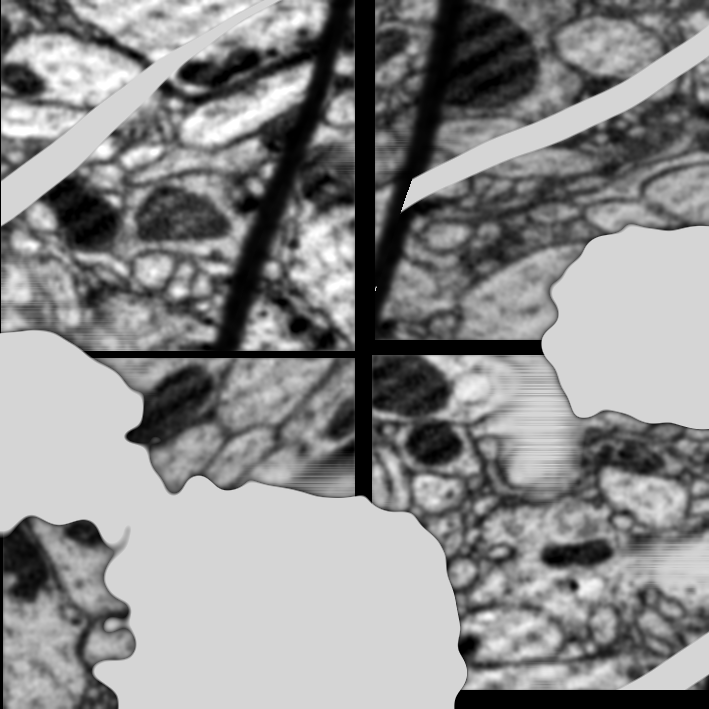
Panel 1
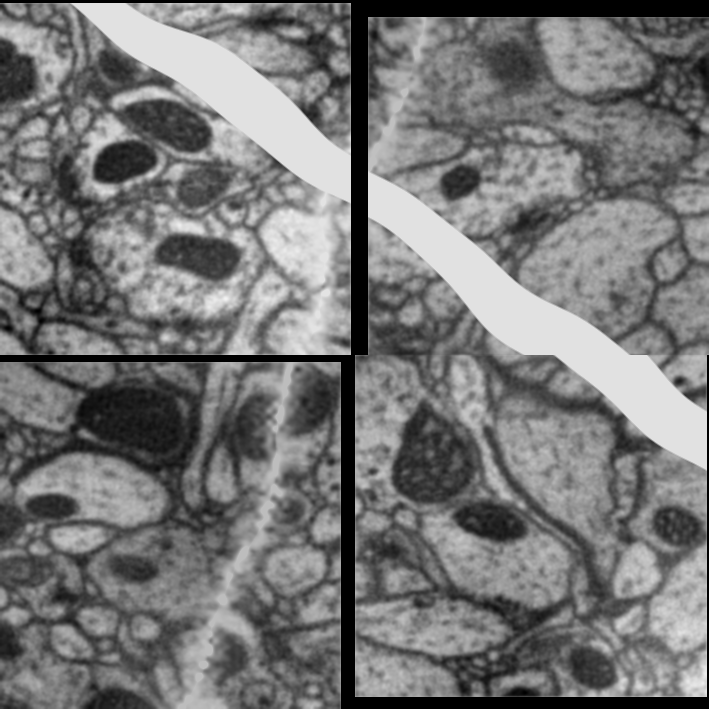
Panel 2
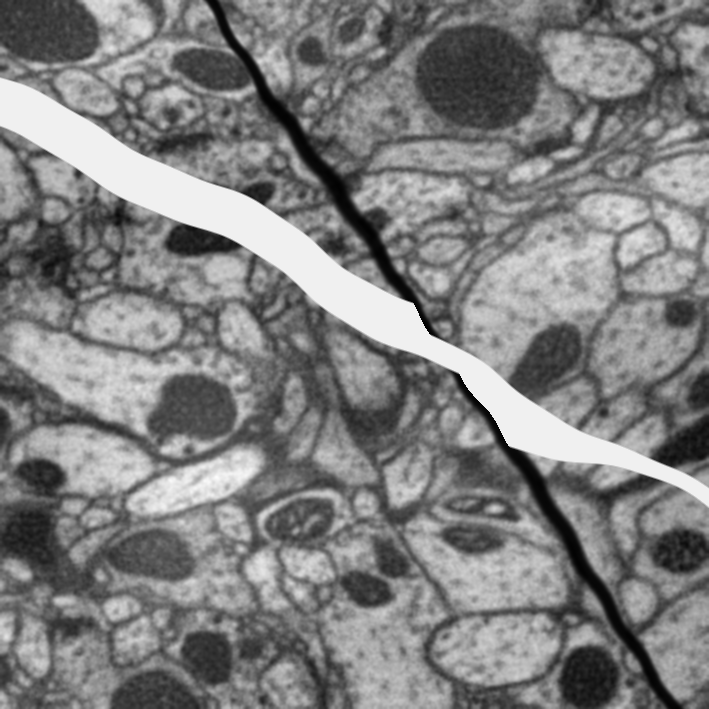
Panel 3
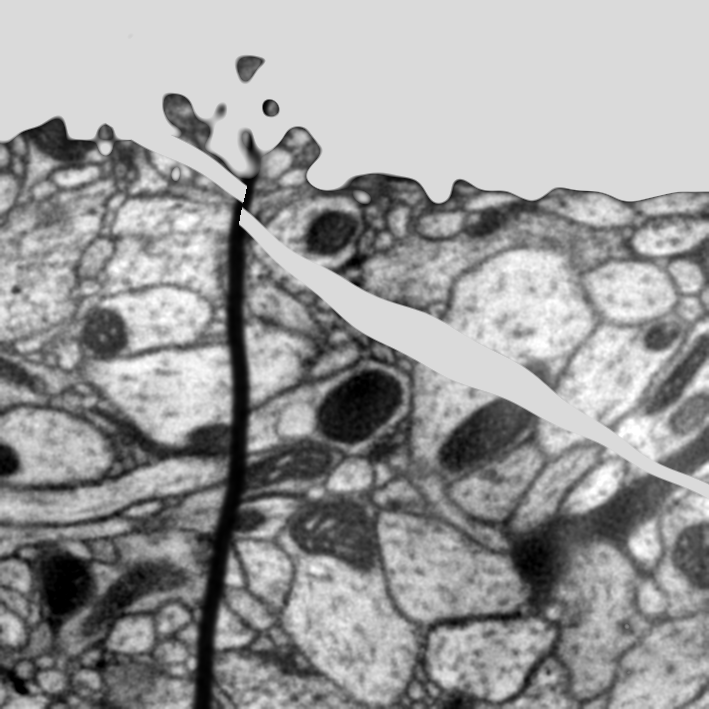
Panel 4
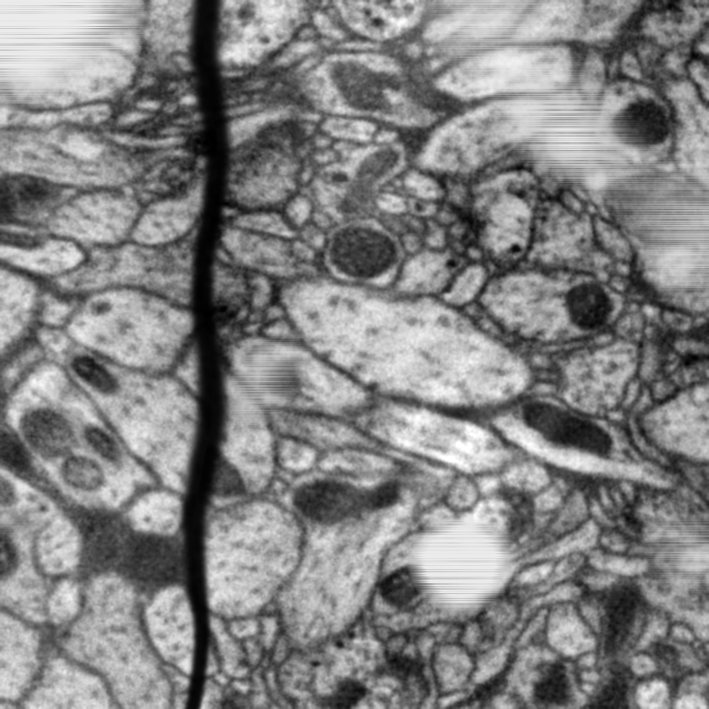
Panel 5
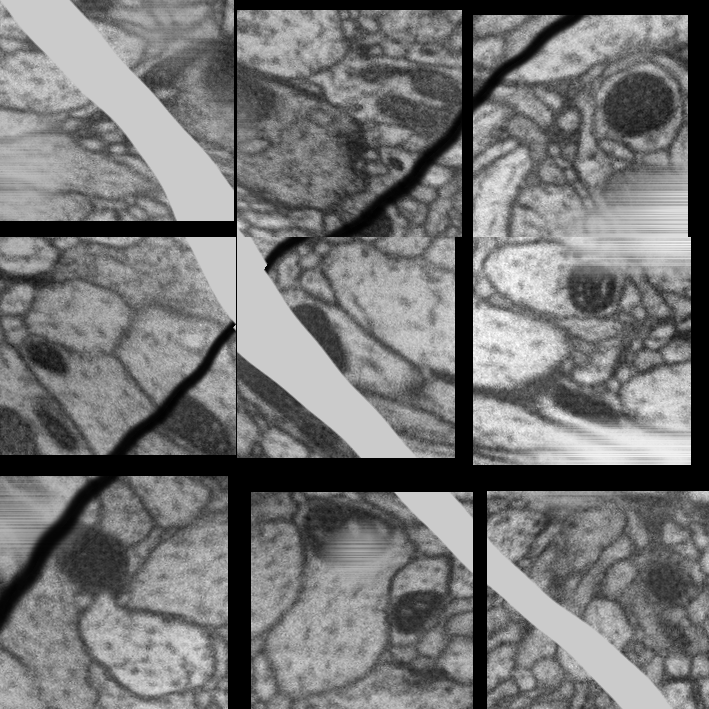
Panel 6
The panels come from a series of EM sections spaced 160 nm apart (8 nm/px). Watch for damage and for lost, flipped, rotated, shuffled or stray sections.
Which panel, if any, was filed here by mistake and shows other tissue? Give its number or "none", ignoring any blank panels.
none

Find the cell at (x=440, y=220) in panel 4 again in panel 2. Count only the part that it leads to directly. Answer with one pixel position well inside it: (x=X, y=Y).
(x=445, y=299)

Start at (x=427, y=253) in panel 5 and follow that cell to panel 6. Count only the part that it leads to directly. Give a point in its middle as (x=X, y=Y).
(x=408, y=239)

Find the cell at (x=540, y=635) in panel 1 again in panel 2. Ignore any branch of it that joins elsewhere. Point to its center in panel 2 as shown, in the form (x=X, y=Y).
(x=68, y=347)

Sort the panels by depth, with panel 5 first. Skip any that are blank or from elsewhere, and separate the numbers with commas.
5, 6, 4, 1, 3, 2

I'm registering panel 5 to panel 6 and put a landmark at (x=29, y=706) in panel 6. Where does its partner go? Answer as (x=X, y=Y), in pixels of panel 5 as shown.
(x=99, y=699)

